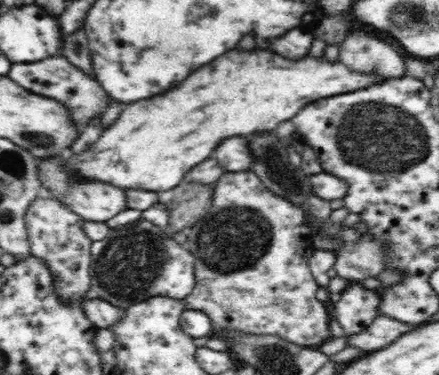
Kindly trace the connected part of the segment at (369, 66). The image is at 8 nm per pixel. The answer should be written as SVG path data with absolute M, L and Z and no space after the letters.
M357 27L357 29L349 29L353 33L347 35L347 41L343 41L341 49L339 49L339 59L353 71L357 73L377 73L381 79L401 79L405 77L405 63L403 59L399 57L399 53L383 39L367 33L372 31L367 28Z

